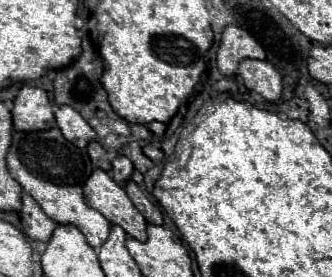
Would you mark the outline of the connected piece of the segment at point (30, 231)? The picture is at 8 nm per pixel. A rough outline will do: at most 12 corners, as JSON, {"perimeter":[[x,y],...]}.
{"perimeter":[[23,191],[19,217],[29,239],[49,241],[55,221]]}

